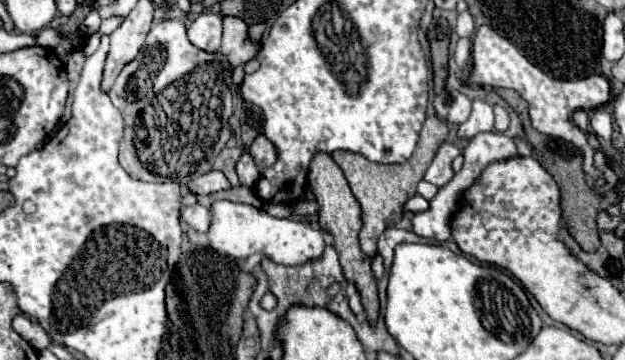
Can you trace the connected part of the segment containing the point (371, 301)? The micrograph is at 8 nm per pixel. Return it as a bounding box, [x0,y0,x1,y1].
[307,152,379,322]

